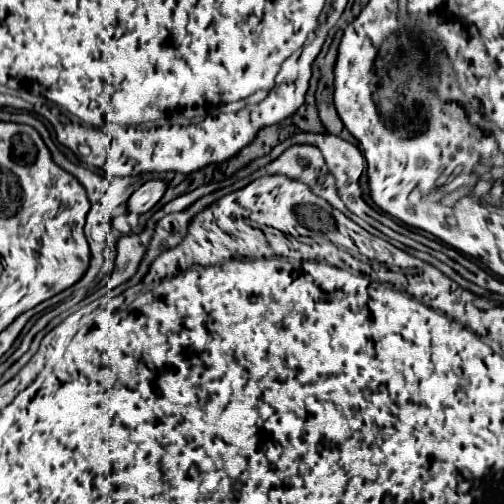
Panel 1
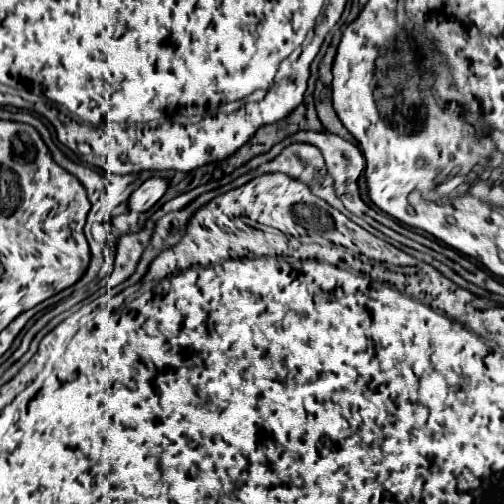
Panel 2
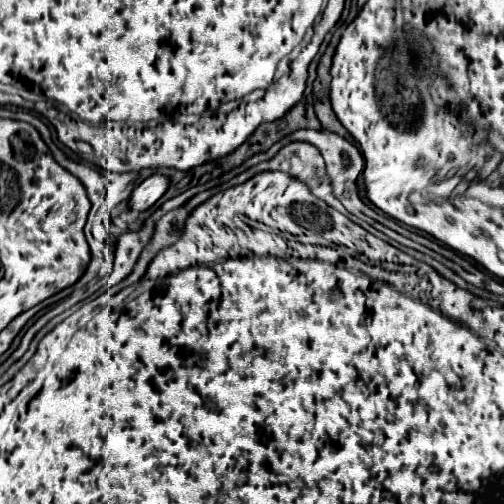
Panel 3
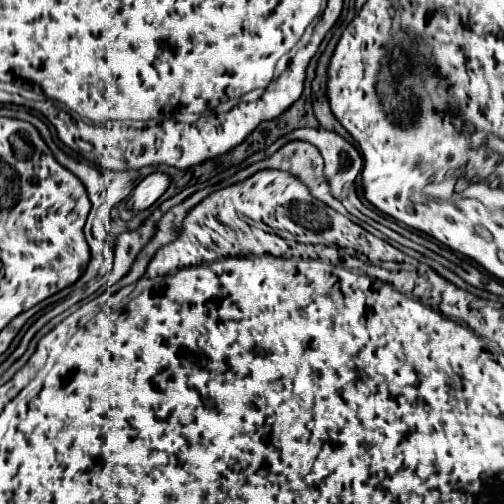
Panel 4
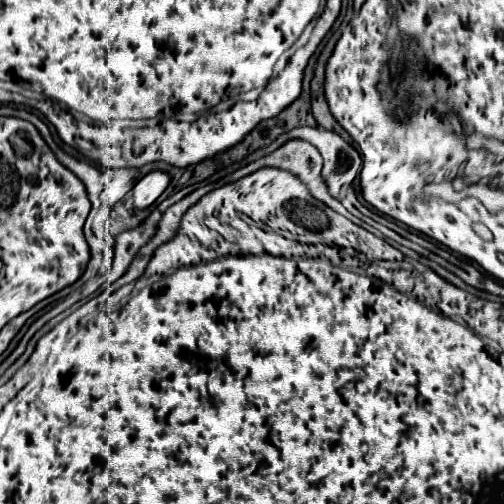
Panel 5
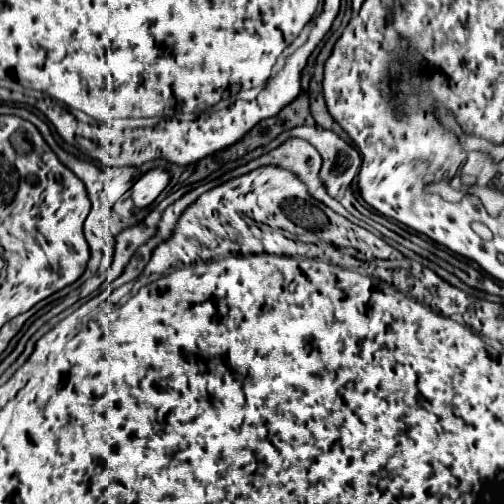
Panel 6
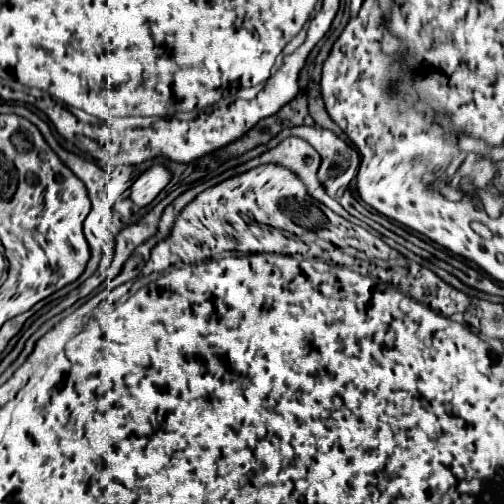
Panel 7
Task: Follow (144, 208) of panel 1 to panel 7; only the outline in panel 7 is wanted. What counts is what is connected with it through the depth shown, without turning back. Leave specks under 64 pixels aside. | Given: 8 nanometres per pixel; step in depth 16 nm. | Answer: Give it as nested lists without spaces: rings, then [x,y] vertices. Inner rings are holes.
[[[154,164],[136,178],[136,182],[130,188],[130,198],[134,204],[146,206],[160,194],[160,190],[168,182],[170,182],[170,170],[162,164]]]

